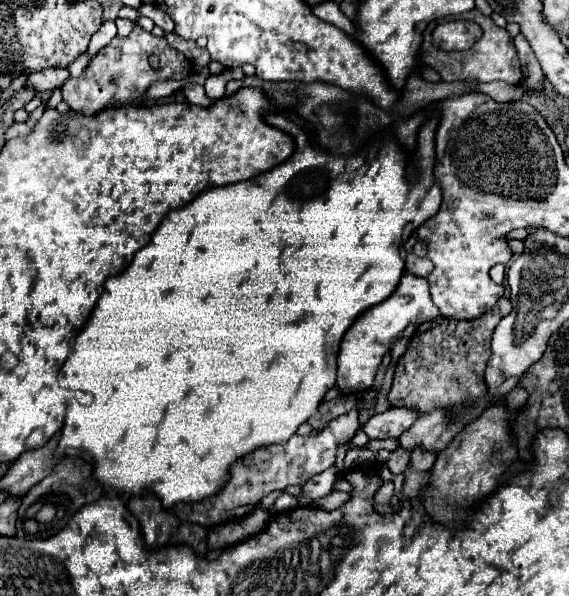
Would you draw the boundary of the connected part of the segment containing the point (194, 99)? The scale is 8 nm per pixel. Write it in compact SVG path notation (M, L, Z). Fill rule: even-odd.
M187 84L187 88L183 90L183 94L185 94L185 100L187 100L187 102L197 104L197 106L209 106L209 104L213 102L213 100L209 100L209 98L205 96L203 86L199 86L199 84Z

